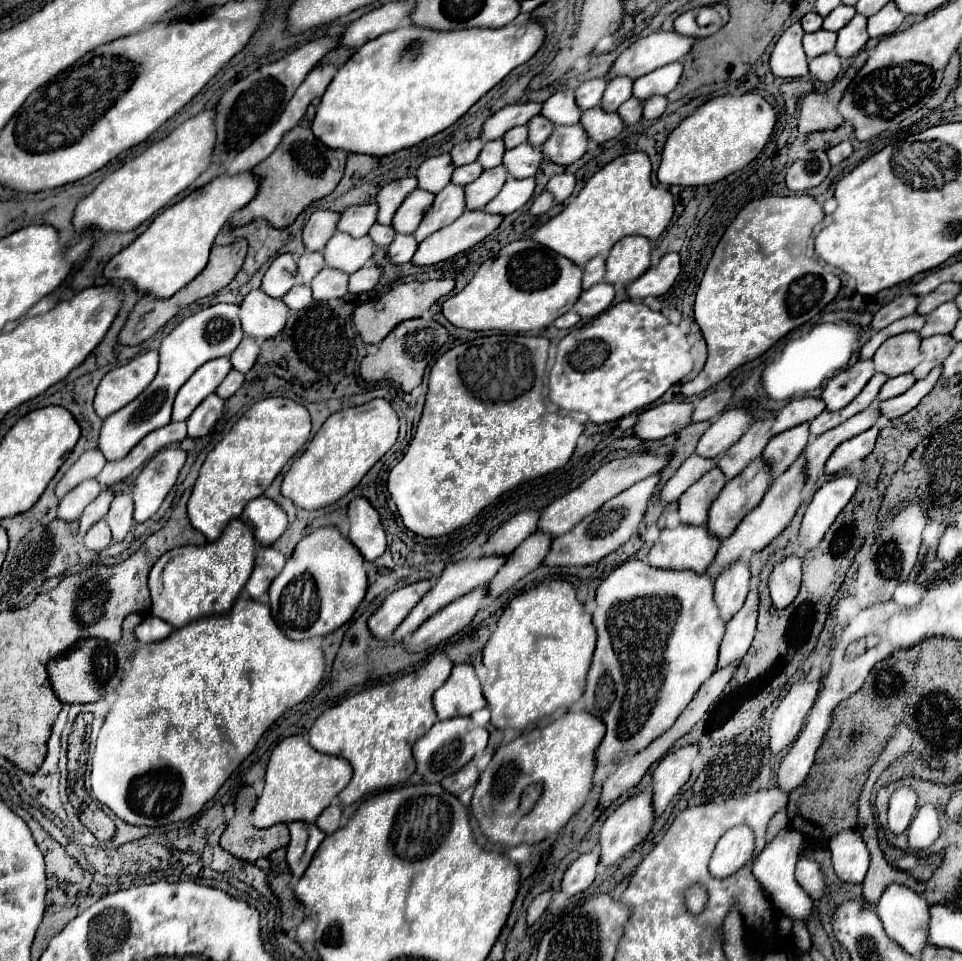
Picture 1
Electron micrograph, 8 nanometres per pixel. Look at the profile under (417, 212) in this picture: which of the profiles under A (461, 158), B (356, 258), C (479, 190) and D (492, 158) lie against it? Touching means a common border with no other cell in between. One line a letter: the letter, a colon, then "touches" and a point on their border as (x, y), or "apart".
A: apart
B: apart
C: apart
D: apart

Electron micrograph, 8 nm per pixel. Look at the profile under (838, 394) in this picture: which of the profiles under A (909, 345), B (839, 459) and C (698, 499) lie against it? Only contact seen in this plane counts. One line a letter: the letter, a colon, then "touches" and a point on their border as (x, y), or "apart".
A: touches (873, 365)
B: apart
C: apart

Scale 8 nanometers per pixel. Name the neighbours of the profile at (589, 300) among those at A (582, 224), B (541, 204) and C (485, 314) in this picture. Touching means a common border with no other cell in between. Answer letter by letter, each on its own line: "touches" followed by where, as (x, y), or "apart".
A: apart
B: apart
C: touches (576, 299)

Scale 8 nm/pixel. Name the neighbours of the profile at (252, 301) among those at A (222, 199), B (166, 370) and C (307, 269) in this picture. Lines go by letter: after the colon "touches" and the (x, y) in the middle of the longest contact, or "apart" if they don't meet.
A: apart
B: touches (240, 320)
C: apart

